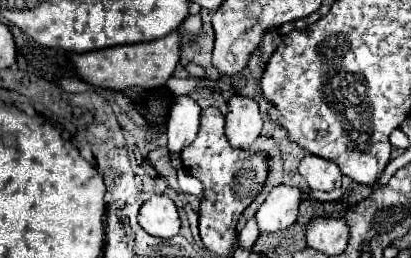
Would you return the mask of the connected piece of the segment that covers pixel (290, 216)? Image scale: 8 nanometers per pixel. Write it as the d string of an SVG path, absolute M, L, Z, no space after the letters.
M286 183L270 189L266 201L256 211L260 231L274 233L280 229L288 229L298 217L298 205L304 197L304 191L298 187L290 187Z

